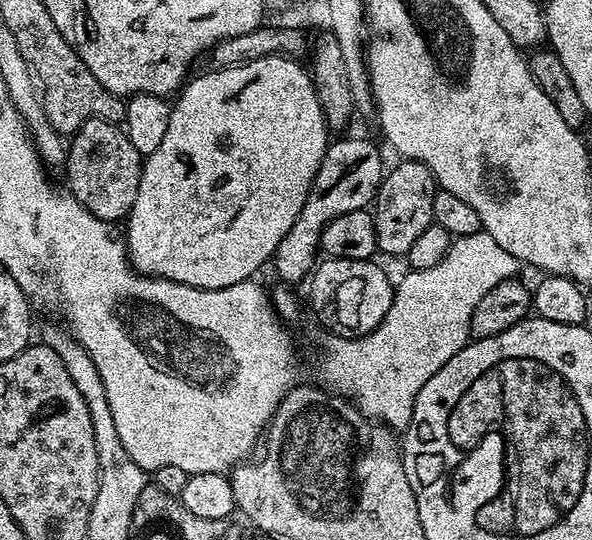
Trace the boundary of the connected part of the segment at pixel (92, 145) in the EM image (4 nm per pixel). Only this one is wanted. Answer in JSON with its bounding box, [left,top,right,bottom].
[63,117,143,223]

